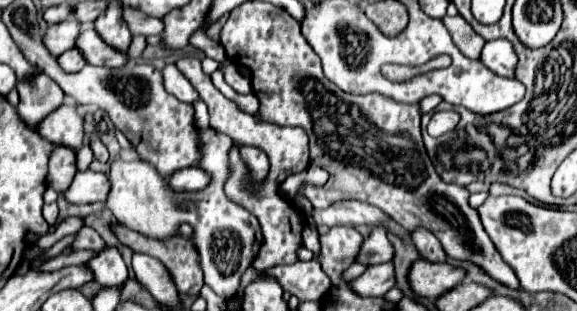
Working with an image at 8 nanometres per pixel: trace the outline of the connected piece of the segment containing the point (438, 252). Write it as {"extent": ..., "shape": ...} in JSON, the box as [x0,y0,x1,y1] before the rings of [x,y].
{"extent":[412,230,446,262],"shape":[[[412,230],[412,242],[416,244],[420,256],[428,262],[444,262],[446,254],[440,246],[440,242],[436,240],[436,236],[432,236],[430,230]]]}

